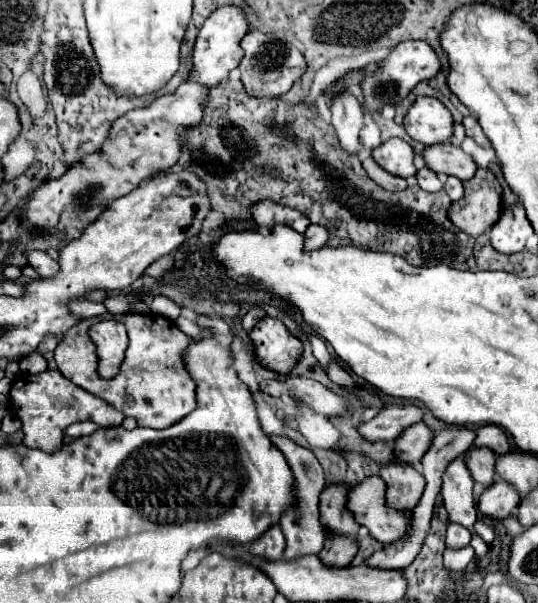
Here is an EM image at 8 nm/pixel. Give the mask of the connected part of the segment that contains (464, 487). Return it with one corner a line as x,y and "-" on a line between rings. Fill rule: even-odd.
462,457
454,459
448,465
448,471
444,473
444,483
442,483
444,507
446,507
452,523
462,525
468,531
472,531
472,535
476,535
474,533
476,507
474,507
472,485
474,485
474,481
470,477
470,471
464,467

